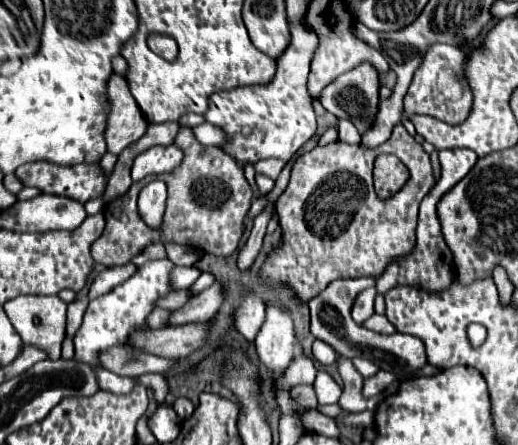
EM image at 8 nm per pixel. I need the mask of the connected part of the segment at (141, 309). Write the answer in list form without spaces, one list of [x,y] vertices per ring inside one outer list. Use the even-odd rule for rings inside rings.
[[[153,260],[153,262],[147,262],[145,266],[141,266],[127,282],[115,286],[111,292],[99,296],[97,300],[89,302],[87,310],[85,310],[85,316],[83,316],[83,322],[79,326],[79,330],[75,332],[75,358],[79,362],[93,362],[93,366],[97,368],[97,380],[99,380],[99,386],[103,390],[109,390],[113,394],[125,394],[129,392],[137,382],[143,382],[147,388],[151,388],[155,392],[155,398],[157,402],[165,400],[167,392],[169,392],[169,386],[165,382],[163,376],[159,374],[143,374],[139,378],[123,378],[123,376],[117,376],[105,368],[99,366],[99,360],[97,360],[97,352],[105,350],[105,348],[111,348],[111,346],[125,346],[127,342],[127,336],[137,332],[139,328],[143,328],[145,324],[145,318],[149,316],[149,312],[155,308],[155,300],[165,296],[167,292],[171,292],[169,288],[169,272],[173,270],[173,264],[167,260]]]

